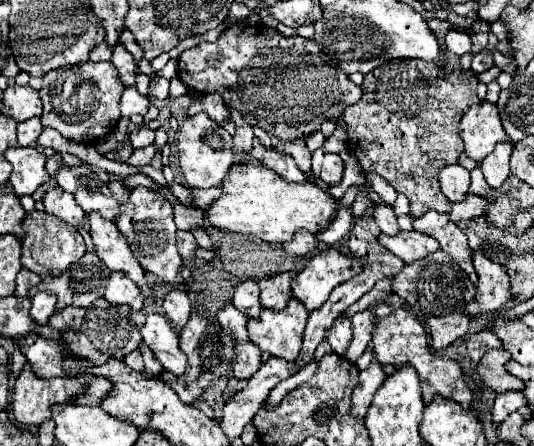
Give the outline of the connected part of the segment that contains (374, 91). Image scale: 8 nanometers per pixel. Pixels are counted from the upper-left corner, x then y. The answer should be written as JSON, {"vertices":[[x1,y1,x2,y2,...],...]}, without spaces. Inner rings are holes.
{"vertices":[[427,19,431,31,435,33,435,37,439,37,439,43,443,47,445,53,445,63,447,67,435,67,433,63,421,61,421,59,391,59,379,67,375,67,373,71,369,71,365,75,365,81,361,85,363,89,363,97,361,101,357,101,355,105,349,105,343,111,343,119,347,123,347,135,349,135,349,151,357,157,359,165,365,171,373,171,379,173,383,179,387,179,397,193,407,195,409,203,411,203,411,215,413,217,421,217,423,213,427,213,429,209,435,209,439,213,447,213,447,205,449,199,443,197,439,183,435,181,435,169,439,165,447,165,447,163,455,163,459,153,463,153,463,139,459,135,459,121,463,117,463,113,471,107,481,103,481,99,477,97,477,73,463,71,461,63,459,63,459,55,451,53,443,41,445,33,449,31,449,21,441,21,441,19],[431,161,431,191,429,187,425,189,425,179,421,175,421,171,417,167,421,167,421,163]]}

